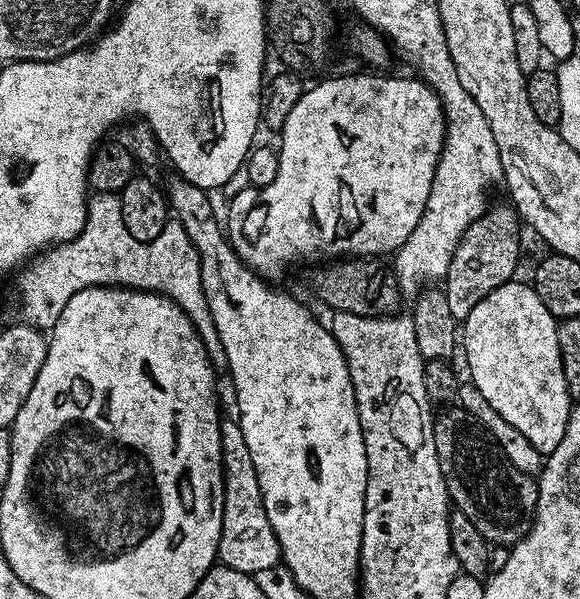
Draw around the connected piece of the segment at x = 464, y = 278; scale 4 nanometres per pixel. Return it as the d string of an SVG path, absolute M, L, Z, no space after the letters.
M509 204L506 205L498 205L495 209L494 206L487 208L480 219L473 221L464 231L452 259L445 266L444 292L448 307L459 323L468 319L472 307L476 307L484 295L492 295L496 287L515 280L518 256L522 253L522 245L518 242L520 218Z

